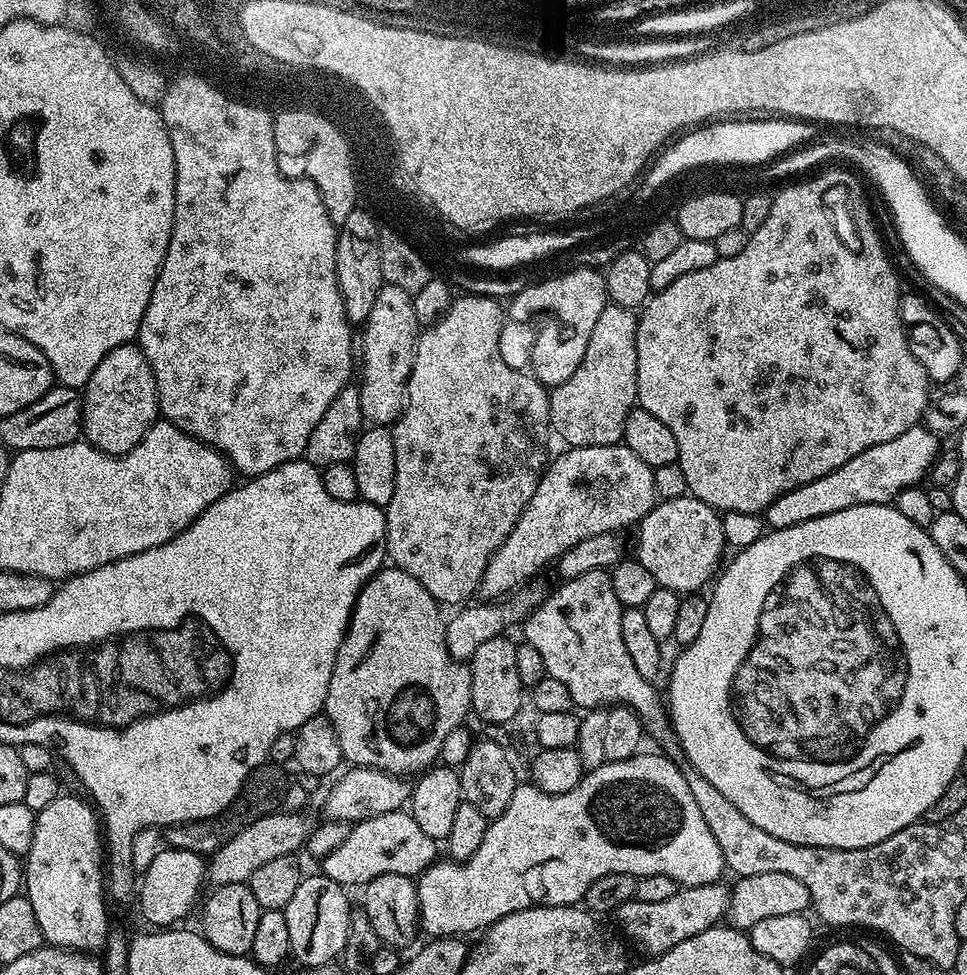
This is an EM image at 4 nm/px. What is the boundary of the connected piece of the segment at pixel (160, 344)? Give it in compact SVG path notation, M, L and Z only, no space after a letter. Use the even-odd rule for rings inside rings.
M184 72L181 76L172 76L163 103L159 105L160 115L164 118L164 125L168 127L168 137L174 146L176 205L174 206L174 222L172 223L172 233L170 234L170 246L166 250L166 258L162 262L160 273L154 282L154 290L150 294L150 302L146 306L146 314L142 314L142 326L140 327L138 346L144 351L146 362L150 366L150 370L156 379L156 398L160 402L159 415L163 419L169 420L174 426L178 426L178 430L182 430L186 434L198 438L203 444L209 444L210 447L217 448L228 459L229 464L232 465L233 469L239 475L241 472L244 478L251 478L253 476L266 474L286 462L298 460L303 457L304 451L306 450L306 442L310 442L310 434L314 434L314 426L318 426L318 421L322 419L322 414L326 414L326 406L330 406L330 402L334 402L334 398L338 398L341 390L349 387L351 380L348 379L351 376L353 379L354 352L352 356L352 332L354 332L354 328L346 318L346 310L342 306L342 294L338 290L338 278L336 277L336 233L338 226L330 218L330 214L326 214L326 206L322 206L322 194L318 194L318 186L314 186L314 182L307 178L291 180L290 177L284 176L283 170L280 169L280 160L276 157L278 142L274 138L274 126L272 125L274 116L267 107L245 103L239 99L232 99L231 96L217 87L211 79L208 80L203 80L202 77L195 76L192 72Z

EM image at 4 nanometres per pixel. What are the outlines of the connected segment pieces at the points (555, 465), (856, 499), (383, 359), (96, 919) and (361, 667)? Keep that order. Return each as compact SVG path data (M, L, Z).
M623 442L610 446L586 446L585 448L569 447L560 457L553 459L544 469L538 486L534 490L534 498L522 510L514 530L506 538L506 542L488 559L486 570L482 574L482 582L478 593L484 602L496 602L501 598L527 585L531 576L536 576L548 563L559 561L566 550L578 546L582 538L594 538L594 534L607 532L619 533L620 528L631 529L639 525L651 508L658 502L654 490L654 470L634 454Z
M917 426L906 430L906 434L898 434L898 438L882 442L882 446L862 450L862 454L850 458L846 466L838 466L838 470L830 470L830 474L822 474L822 478L814 478L814 482L806 482L782 494L763 512L763 519L768 519L767 527L775 530L798 526L826 514L838 514L838 510L850 506L892 504L898 493L917 487L923 481L920 479L931 473L932 463L942 451L940 444L941 441L928 428Z
M384 283L378 290L378 298L374 298L370 318L366 318L362 325L364 353L361 356L359 353L358 356L358 387L362 414L369 425L391 426L403 414L408 395L408 379L421 328L421 324L414 318L412 294L401 287Z
M61 794L36 813L34 842L22 868L22 888L51 947L96 954L105 947L110 927L104 905L106 868L100 865L102 824L97 809L84 800Z
M381 567L380 571L375 572L362 586L348 623L348 629L342 638L342 646L336 655L334 670L330 674L330 686L326 690L326 702L323 710L323 715L327 716L334 726L334 730L338 733L338 746L342 746L344 760L349 765L357 768L377 768L383 772L405 778L419 774L433 767L439 761L442 742L449 737L452 730L465 723L464 719L467 716L470 716L472 712L472 695L470 694L472 669L467 663L456 660L449 654L446 646L446 616L440 612L443 612L441 605L436 603L430 590L426 590L426 586L422 586L422 582L418 582L418 578L410 578L410 574L406 574L406 570L401 568Z

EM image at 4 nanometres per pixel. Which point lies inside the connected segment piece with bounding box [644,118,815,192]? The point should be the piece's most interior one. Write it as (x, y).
(718, 144)

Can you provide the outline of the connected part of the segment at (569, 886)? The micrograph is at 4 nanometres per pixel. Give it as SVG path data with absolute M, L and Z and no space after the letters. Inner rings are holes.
M645 751L626 758L625 760L609 760L602 766L591 769L574 786L574 790L566 790L566 794L546 794L538 790L530 782L521 783L514 790L514 798L510 798L510 806L502 810L497 820L491 821L482 838L482 846L474 850L474 854L463 862L453 862L444 858L430 865L416 880L416 893L418 894L418 906L420 907L420 928L428 931L432 938L442 936L463 937L463 932L476 932L487 930L494 922L498 922L506 914L514 914L518 910L546 906L576 906L583 901L586 890L590 890L590 882L603 878L606 874L630 874L634 877L649 876L650 874L666 874L666 878L674 878L677 886L686 888L706 886L721 879L726 869L722 850L718 850L718 842L714 842L714 834L710 834L710 826L706 826L706 818L702 818L702 810L698 802L694 802L694 794L690 794L690 786L686 786L684 768L677 761L667 755L655 756L654 753Z

